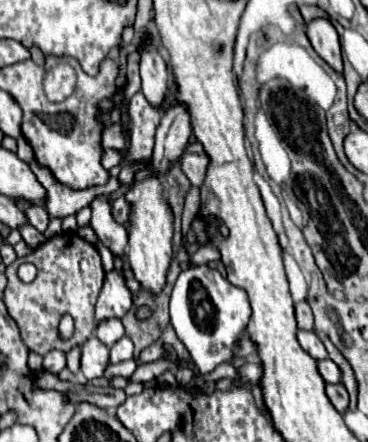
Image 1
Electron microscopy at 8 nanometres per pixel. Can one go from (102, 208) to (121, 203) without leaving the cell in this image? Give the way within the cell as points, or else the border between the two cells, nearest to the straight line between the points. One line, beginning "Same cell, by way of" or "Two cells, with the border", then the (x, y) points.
Two cells, with the border (113, 202), (112, 214), (114, 215), (116, 222), (119, 222), (120, 224), (127, 226)

